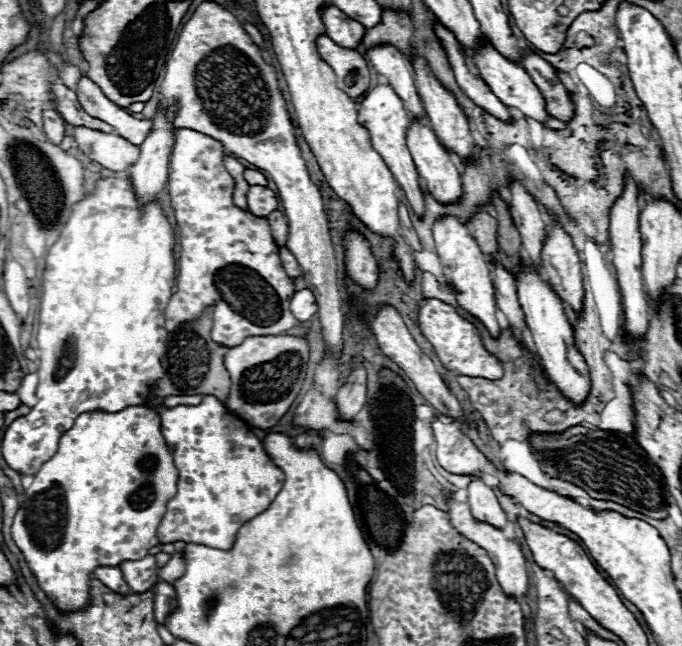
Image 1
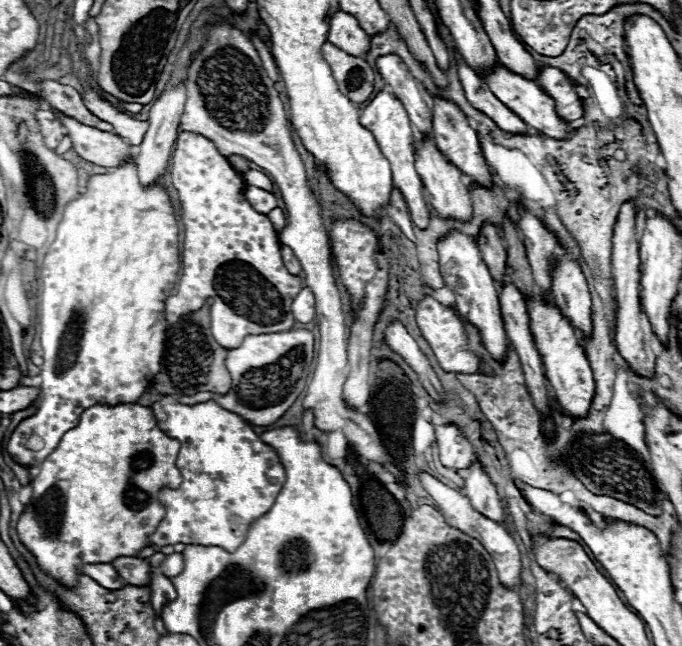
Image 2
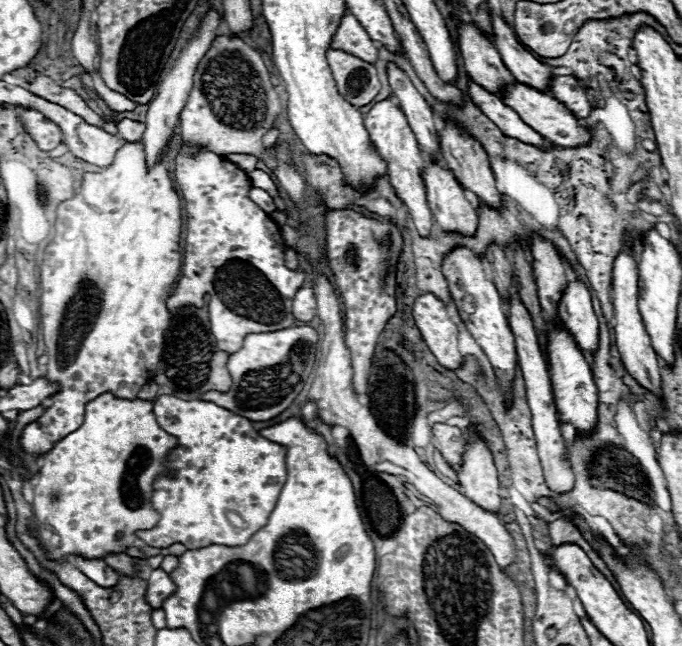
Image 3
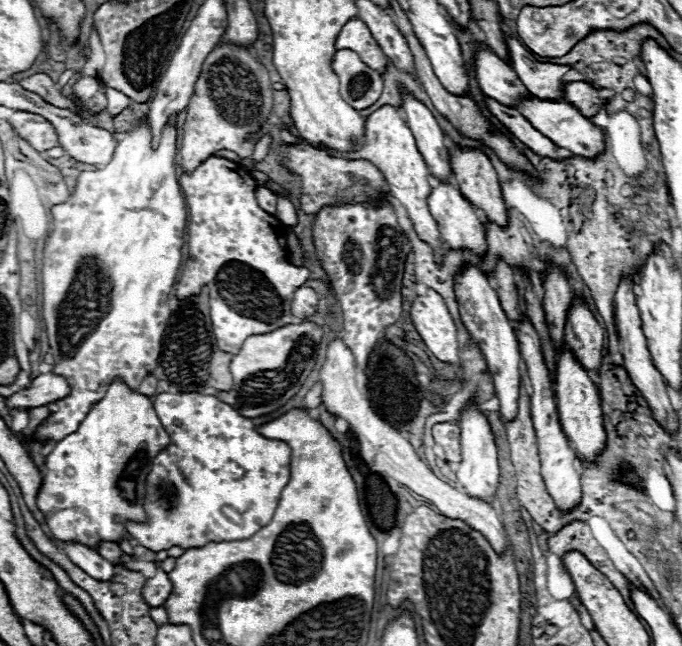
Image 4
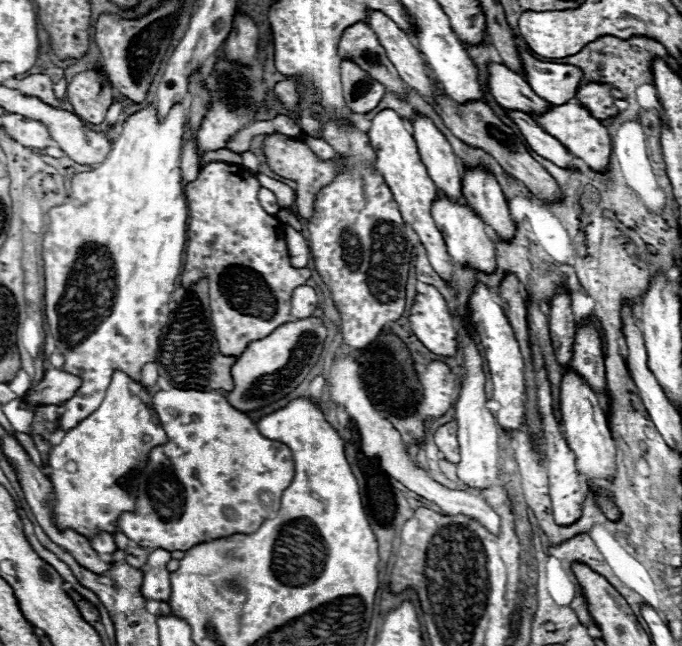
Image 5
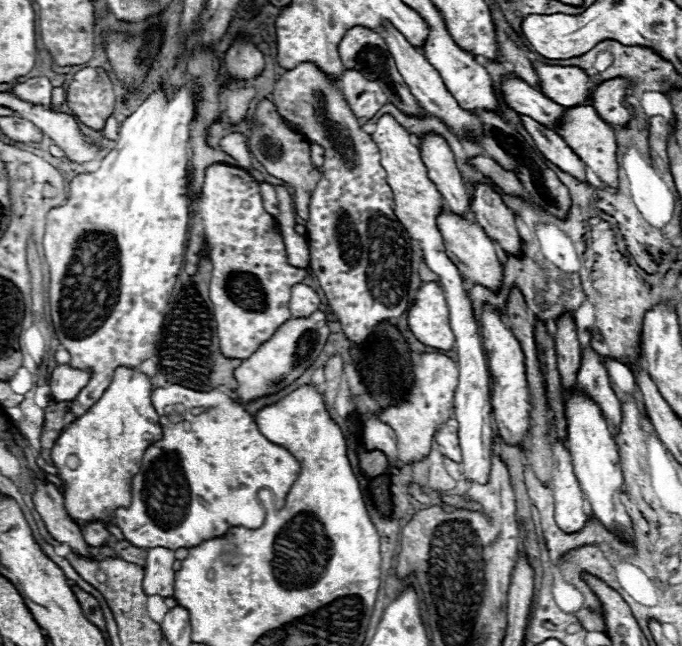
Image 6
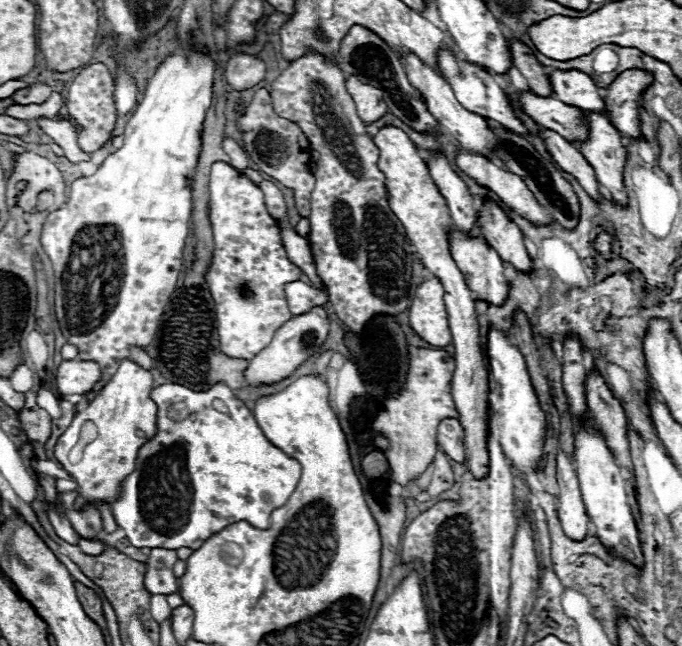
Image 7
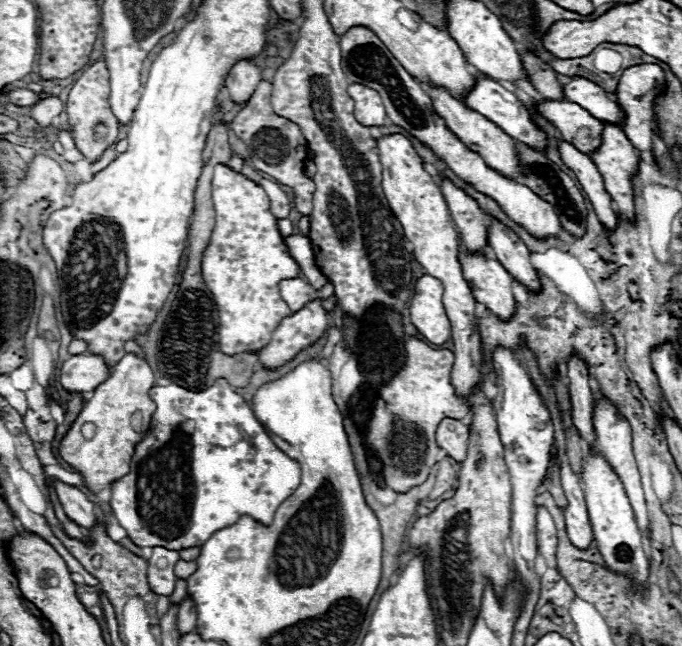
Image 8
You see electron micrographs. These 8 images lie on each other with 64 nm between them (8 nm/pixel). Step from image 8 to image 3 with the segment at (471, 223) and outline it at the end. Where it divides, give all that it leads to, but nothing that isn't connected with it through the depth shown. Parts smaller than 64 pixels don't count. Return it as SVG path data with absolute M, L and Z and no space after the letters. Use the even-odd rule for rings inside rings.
M388 62L386 74L388 74L388 84L390 84L402 112L406 114L410 128L414 130L414 136L418 138L420 148L428 156L438 156L440 154L438 132L436 132L434 114L432 114L428 102L418 94L418 90L410 82L408 74L404 70L400 70L394 62Z

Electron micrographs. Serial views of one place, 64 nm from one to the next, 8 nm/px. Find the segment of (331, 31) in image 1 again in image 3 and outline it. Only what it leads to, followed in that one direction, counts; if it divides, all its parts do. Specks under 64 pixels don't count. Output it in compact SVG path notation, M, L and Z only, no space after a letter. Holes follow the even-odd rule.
M344 14L340 18L340 26L336 28L330 46L336 50L346 50L348 54L358 54L358 58L370 64L376 60L378 54L376 42L366 34L366 30L352 14Z

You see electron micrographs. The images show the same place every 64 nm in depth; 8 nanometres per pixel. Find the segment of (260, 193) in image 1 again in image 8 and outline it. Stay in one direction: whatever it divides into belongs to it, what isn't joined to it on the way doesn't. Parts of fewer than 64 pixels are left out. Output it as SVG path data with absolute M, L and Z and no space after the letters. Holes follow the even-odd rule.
M262 178L258 184L260 184L260 186L266 190L266 194L268 194L272 214L274 214L278 220L280 220L280 218L288 218L288 214L290 214L290 200L288 200L286 192L282 192L280 186L278 186L276 182L272 182L272 180L264 180L264 178Z

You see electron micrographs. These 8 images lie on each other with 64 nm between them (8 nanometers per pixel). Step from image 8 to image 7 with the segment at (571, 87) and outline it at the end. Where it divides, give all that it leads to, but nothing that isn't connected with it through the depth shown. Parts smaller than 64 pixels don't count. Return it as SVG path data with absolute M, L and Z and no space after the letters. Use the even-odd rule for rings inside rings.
M550 70L548 72L552 84L552 96L568 106L578 106L582 110L604 112L604 102L600 96L600 88L588 74L580 70Z

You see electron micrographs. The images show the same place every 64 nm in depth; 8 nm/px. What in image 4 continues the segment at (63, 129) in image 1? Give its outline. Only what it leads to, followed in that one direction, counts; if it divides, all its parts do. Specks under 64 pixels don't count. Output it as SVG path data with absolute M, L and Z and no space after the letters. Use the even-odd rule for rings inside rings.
M18 110L10 116L10 124L18 132L18 136L28 140L38 152L58 146L58 134L56 134L54 126L38 114L26 114L26 112Z

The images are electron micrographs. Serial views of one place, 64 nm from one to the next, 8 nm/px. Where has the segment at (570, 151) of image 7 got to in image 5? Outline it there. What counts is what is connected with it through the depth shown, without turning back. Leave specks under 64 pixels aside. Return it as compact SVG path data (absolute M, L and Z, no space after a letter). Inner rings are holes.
M504 110L504 112L512 118L512 122L518 126L518 130L520 130L520 134L524 136L524 140L528 142L528 146L530 146L538 156L554 162L554 164L560 166L560 168L566 168L566 166L576 168L574 156L570 156L570 154L566 152L566 148L564 148L554 136L546 134L528 114L524 114L524 112L520 112L520 110Z

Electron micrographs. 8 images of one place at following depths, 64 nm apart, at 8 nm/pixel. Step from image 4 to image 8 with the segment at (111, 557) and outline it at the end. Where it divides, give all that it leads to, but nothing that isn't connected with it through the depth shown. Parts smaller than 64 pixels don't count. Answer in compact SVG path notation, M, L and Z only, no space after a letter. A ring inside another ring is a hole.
M56 480L54 488L56 488L58 500L60 500L66 516L74 524L78 524L82 528L94 528L96 526L96 522L100 520L98 518L98 508L86 498L84 492L80 492L78 488L68 486L68 484L60 482L60 480Z

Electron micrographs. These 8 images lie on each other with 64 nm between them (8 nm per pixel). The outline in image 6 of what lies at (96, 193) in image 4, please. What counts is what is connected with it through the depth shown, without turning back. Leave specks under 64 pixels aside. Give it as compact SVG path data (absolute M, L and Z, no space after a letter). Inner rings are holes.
M158 88L122 122L118 142L114 150L102 158L100 168L92 174L74 176L66 204L48 212L42 246L50 268L48 300L52 324L56 338L62 342L60 346L70 354L70 366L92 370L88 384L68 406L68 412L74 418L80 418L94 402L98 402L118 366L130 366L134 370L156 354L168 298L182 268L190 224L186 144L192 116L192 88L182 88L170 102L166 102Z

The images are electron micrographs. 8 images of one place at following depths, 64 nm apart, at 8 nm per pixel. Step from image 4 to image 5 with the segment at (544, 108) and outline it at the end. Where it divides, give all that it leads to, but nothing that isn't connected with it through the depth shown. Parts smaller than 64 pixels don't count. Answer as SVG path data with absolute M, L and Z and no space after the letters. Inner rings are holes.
M566 102L562 106L552 106L546 114L530 114L534 118L534 122L538 122L538 126L542 126L542 130L546 130L548 134L554 134L554 138L558 138L558 142L562 142L562 146L566 146L574 156L582 158L590 168L594 170L604 170L610 158L610 134L608 128L600 124L598 118L590 116L586 108L582 108L576 102Z

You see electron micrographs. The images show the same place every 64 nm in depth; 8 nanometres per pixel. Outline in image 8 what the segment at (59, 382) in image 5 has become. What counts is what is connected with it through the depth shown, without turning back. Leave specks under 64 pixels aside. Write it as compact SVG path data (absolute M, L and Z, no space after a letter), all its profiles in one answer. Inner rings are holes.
M80 354L68 358L60 368L60 384L68 392L90 392L108 378L108 368L100 356Z

